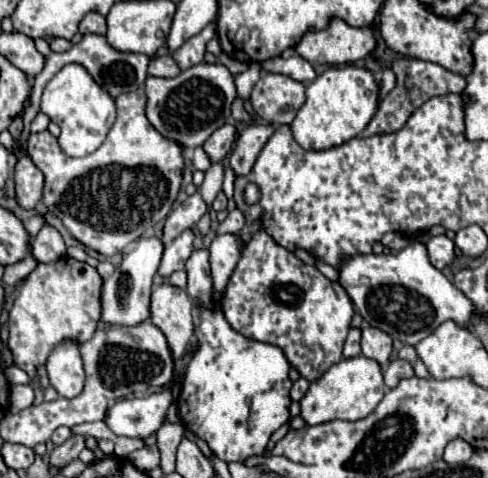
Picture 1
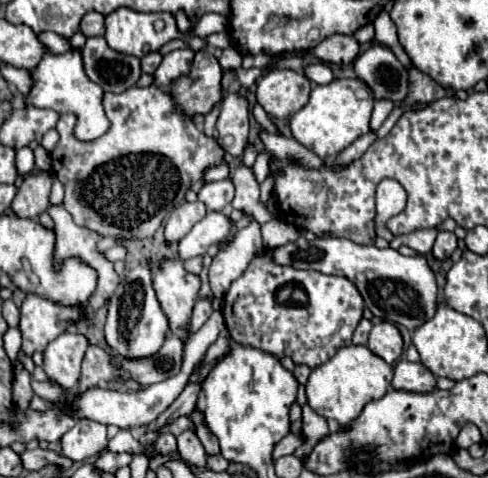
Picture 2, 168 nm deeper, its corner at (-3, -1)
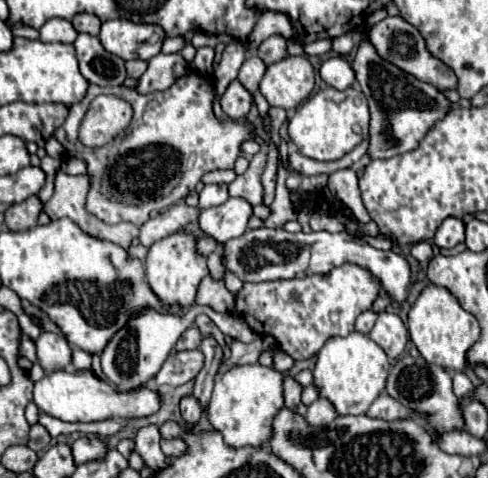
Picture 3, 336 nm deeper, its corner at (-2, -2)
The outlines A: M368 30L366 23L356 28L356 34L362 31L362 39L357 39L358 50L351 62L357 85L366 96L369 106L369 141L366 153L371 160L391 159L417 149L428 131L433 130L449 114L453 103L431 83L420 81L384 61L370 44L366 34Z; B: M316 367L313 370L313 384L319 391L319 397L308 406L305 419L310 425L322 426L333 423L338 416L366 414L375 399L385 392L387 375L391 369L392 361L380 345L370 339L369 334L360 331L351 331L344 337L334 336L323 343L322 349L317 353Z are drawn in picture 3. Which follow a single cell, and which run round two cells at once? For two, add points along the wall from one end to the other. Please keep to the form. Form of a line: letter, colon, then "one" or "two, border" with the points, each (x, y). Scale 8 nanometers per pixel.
A: one
B: two, border (319, 396), (323, 395), (327, 398), (338, 415)

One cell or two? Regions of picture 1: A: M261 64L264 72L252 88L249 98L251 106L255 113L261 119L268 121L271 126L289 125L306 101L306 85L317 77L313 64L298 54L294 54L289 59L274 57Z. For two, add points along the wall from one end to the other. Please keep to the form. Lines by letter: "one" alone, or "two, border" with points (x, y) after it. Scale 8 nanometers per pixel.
A: two, border (264, 72), (286, 74), (305, 85)

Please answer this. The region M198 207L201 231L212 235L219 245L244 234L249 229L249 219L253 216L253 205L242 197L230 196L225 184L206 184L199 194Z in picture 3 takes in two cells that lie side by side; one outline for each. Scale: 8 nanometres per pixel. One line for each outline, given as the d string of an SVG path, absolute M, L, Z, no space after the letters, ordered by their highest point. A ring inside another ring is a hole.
M206 184L202 189L202 192L199 194L199 210L222 205L222 203L224 203L228 198L230 198L230 195L227 185Z
M242 197L228 198L222 205L199 210L199 227L212 235L217 244L244 234L249 229L253 205Z

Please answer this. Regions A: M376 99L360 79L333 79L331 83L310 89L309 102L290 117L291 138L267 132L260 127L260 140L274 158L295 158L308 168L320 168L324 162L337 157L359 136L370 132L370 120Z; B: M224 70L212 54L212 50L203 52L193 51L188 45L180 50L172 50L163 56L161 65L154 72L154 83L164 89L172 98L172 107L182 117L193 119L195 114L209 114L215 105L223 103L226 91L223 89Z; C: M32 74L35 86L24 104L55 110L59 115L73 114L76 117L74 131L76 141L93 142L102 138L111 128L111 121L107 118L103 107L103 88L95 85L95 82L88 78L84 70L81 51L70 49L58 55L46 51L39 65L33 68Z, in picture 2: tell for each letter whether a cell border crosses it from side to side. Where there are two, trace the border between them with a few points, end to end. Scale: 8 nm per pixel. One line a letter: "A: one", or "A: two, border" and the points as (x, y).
A: two, border (291, 138), (310, 149), (324, 161)
B: two, border (196, 53), (187, 72), (179, 74), (163, 88)
C: one

